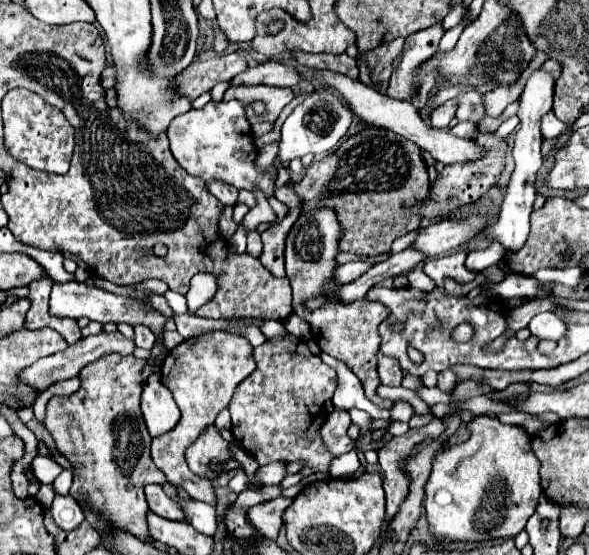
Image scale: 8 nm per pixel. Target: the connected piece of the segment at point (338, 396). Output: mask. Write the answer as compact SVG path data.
M327 353L321 355L321 361L327 363L329 367L333 367L333 369L337 371L337 389L335 389L333 399L331 399L335 407L341 407L341 409L357 407L357 409L367 411L373 419L389 419L389 415L387 415L385 409L377 407L375 403L371 403L371 401L365 397L359 377L357 377L343 361L333 359L333 357Z

